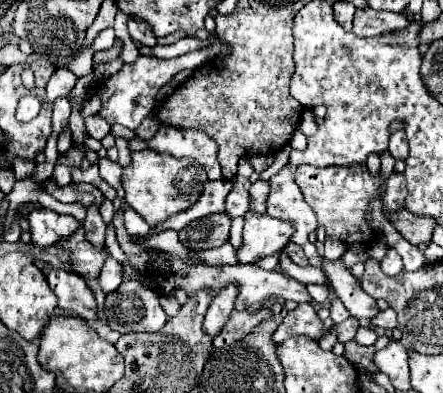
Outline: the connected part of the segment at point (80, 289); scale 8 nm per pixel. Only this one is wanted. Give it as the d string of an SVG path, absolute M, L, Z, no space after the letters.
M42 268L50 288L58 296L58 308L90 322L96 320L96 302L84 278L62 268Z

